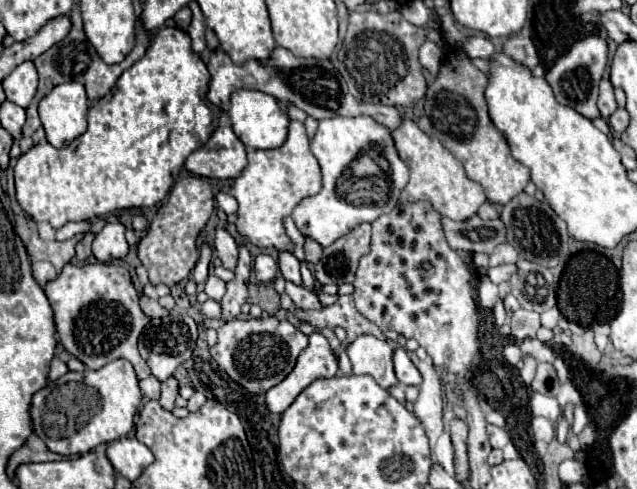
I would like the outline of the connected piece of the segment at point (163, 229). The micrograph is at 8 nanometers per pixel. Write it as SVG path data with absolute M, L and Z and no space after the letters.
M187 176L173 186L167 202L157 210L153 222L149 224L147 234L139 242L139 260L149 270L151 284L175 286L177 282L189 278L191 270L199 260L195 240L199 232L205 228L211 212L213 212L213 192L207 180L199 176Z

